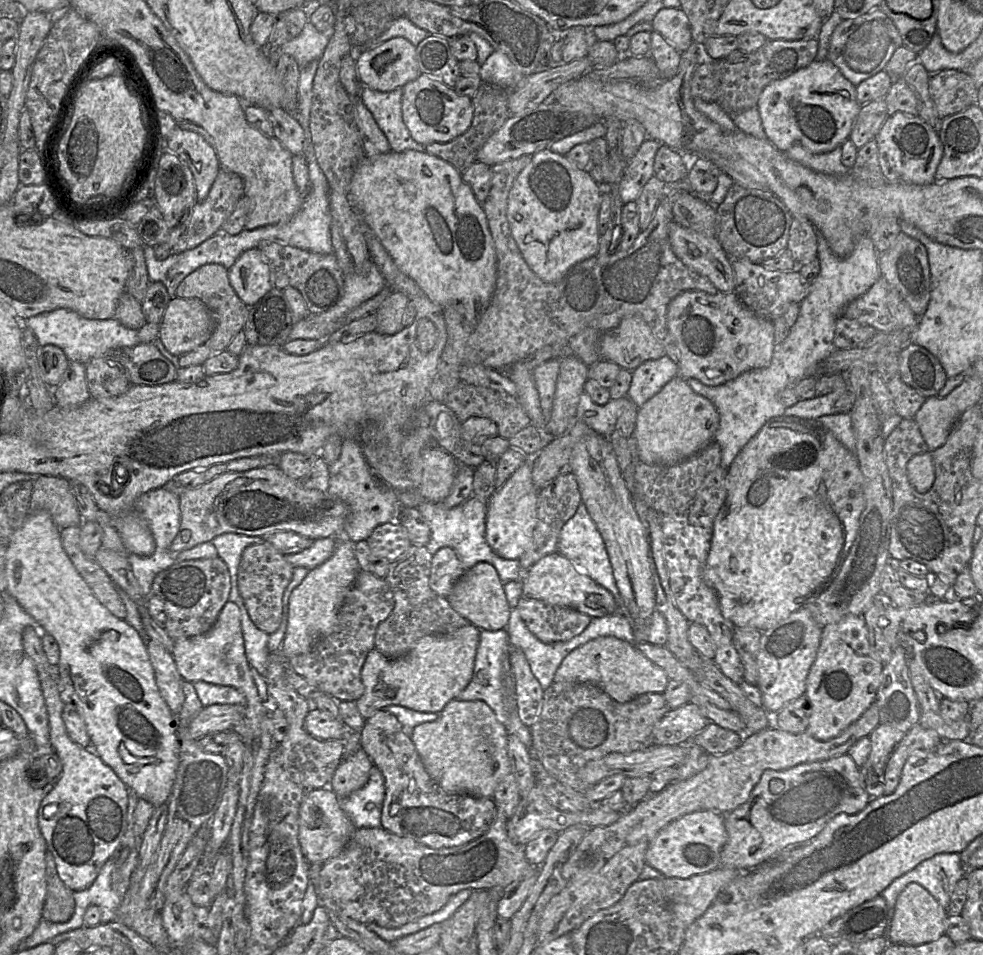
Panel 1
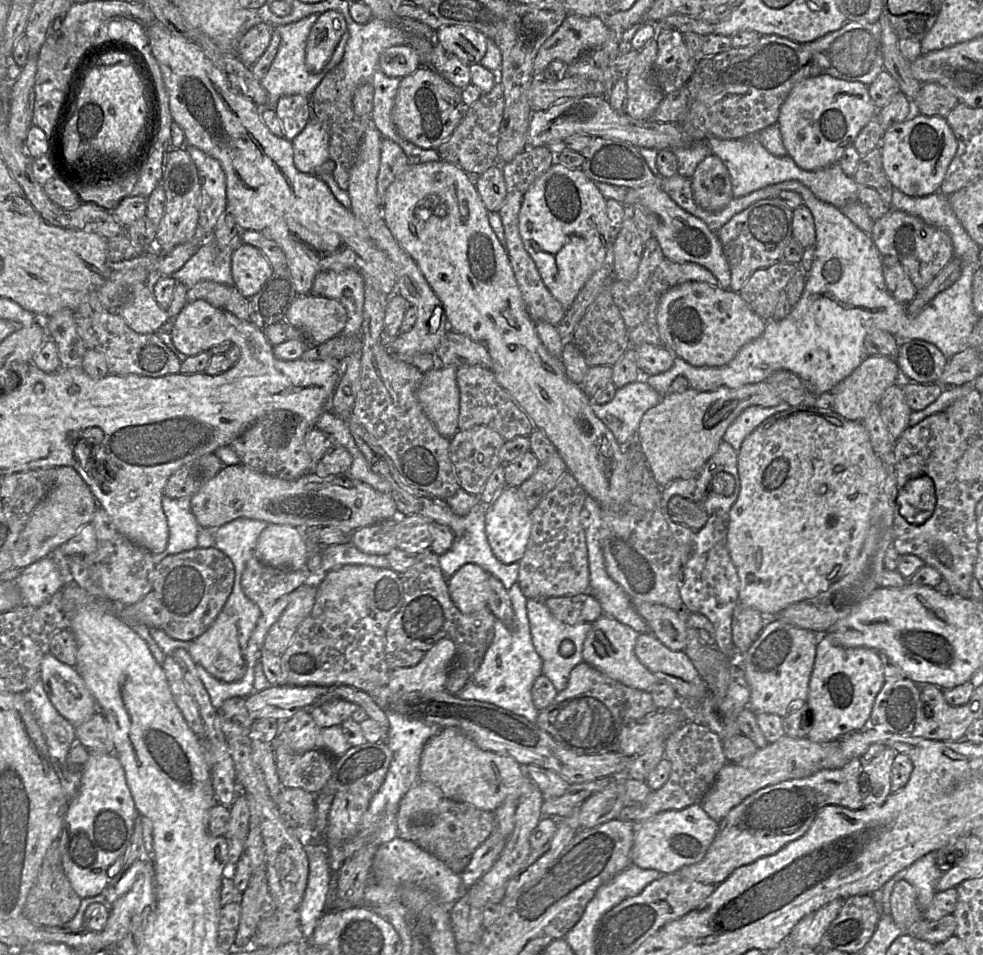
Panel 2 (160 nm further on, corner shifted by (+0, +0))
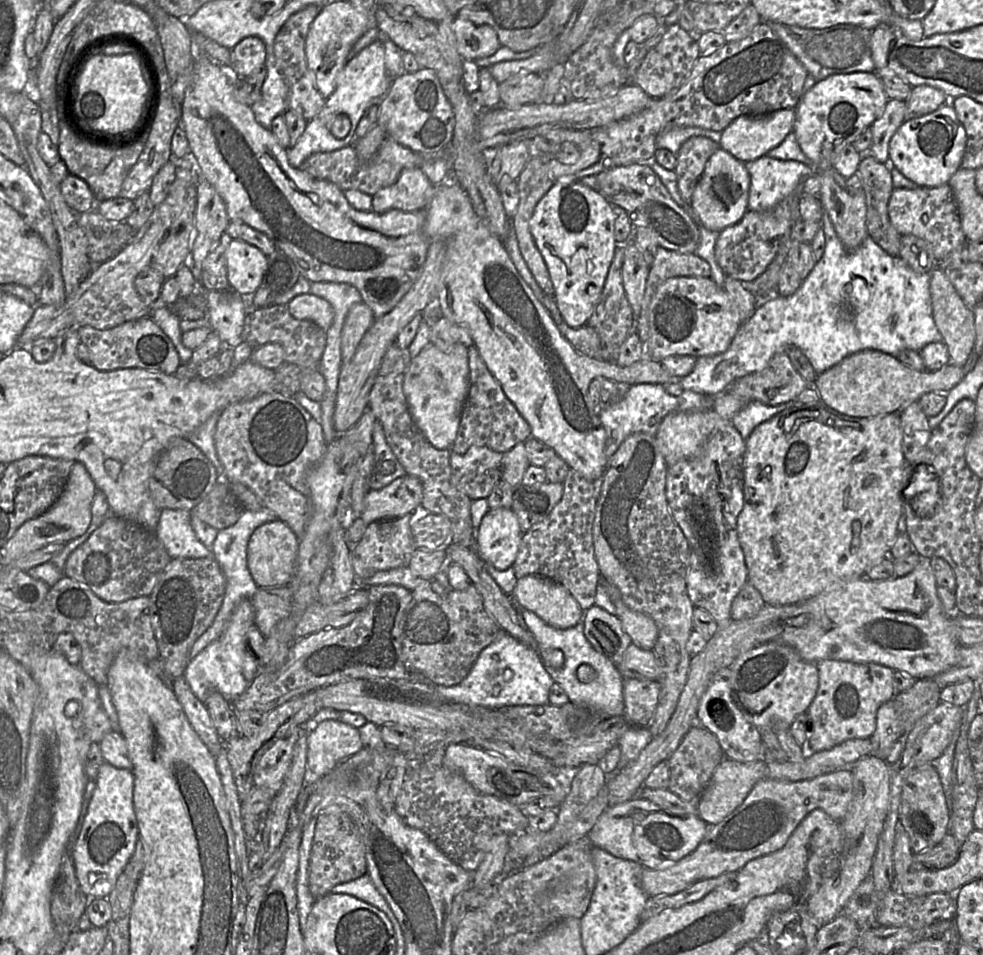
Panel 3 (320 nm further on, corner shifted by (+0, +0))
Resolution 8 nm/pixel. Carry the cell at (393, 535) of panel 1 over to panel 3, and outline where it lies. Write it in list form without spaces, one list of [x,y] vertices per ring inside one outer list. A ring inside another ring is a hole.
[[[430,513],[419,520],[412,519],[410,514],[410,527],[416,549],[435,551],[445,550],[452,542],[452,524],[449,518],[435,513]]]

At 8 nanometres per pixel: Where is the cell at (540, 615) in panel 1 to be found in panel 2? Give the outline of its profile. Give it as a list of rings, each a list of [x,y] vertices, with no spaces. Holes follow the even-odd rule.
[[[589,592],[548,597],[543,601],[556,619],[569,625],[593,623],[604,614],[598,601]]]

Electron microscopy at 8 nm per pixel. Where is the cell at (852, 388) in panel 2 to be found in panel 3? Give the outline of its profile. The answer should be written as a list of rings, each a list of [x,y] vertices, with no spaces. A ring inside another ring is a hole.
[[[865,349],[845,357],[818,375],[813,385],[820,395],[821,403],[828,408],[850,417],[869,418],[899,413],[927,393],[948,393],[964,377],[963,368],[954,364],[933,372],[917,371],[893,355]]]

